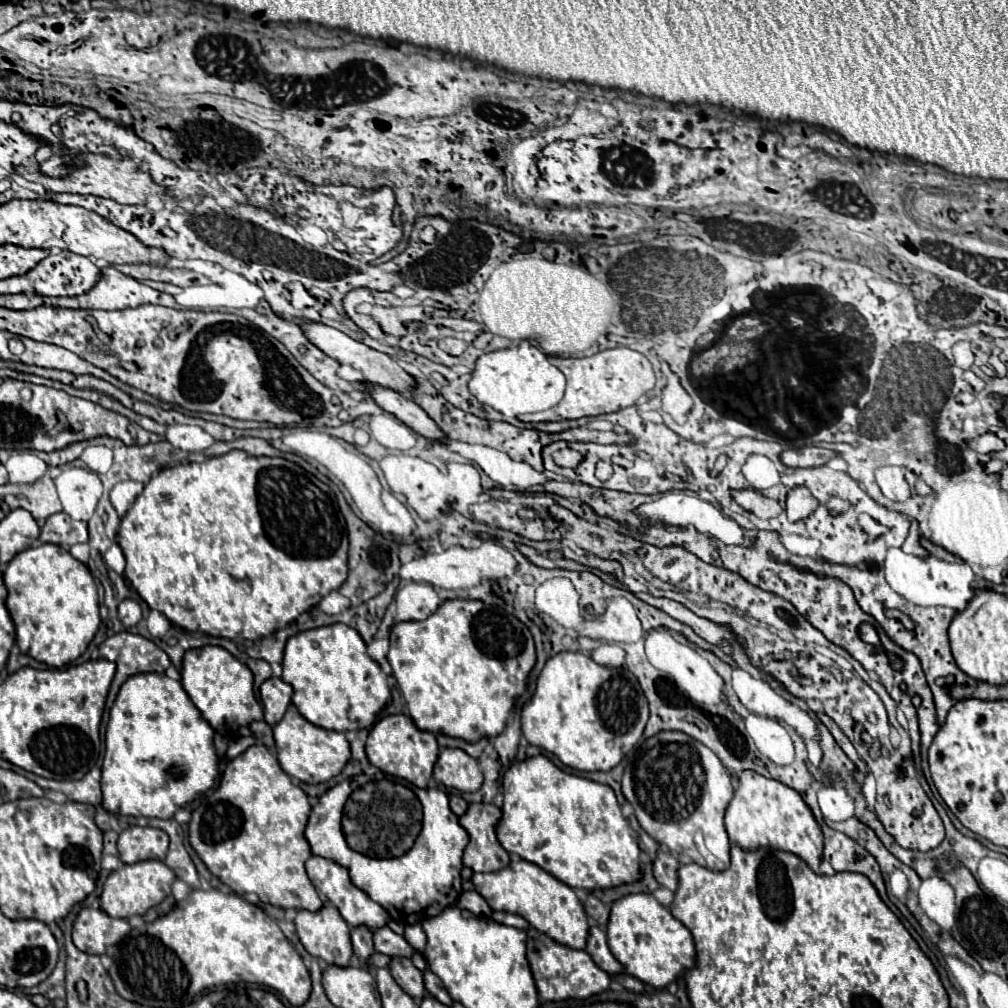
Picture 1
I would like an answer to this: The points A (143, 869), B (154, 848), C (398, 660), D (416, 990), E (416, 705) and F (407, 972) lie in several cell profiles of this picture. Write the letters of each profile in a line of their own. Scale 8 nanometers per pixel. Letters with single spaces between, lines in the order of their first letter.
A
B
C E
D F

